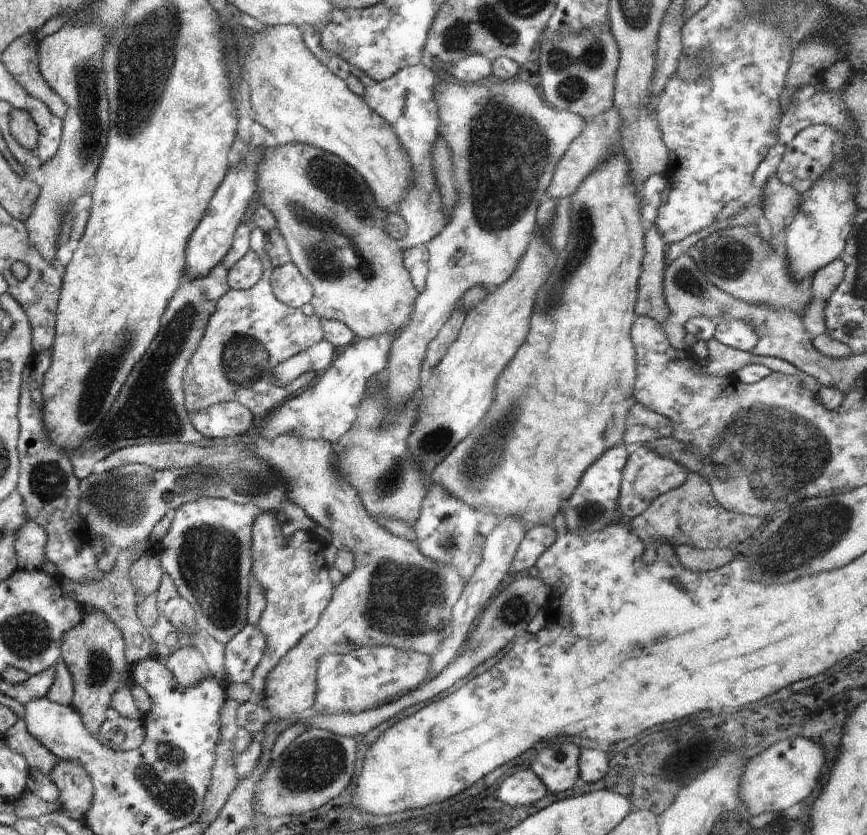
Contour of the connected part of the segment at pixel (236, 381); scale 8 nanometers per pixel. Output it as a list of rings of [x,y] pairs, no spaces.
[[[260,227],[251,230],[249,247],[260,257],[263,266],[260,280],[249,289],[229,288],[224,293],[224,296],[220,297],[220,300],[216,303],[216,310],[208,319],[204,334],[185,368],[183,393],[185,396],[185,407],[190,415],[199,413],[201,409],[208,408],[213,403],[236,401],[247,406],[257,418],[263,418],[268,416],[270,412],[274,412],[284,401],[313,384],[318,378],[319,374],[314,371],[308,371],[297,378],[292,378],[291,383],[283,387],[276,386],[271,380],[272,371],[278,364],[320,342],[323,332],[320,318],[316,314],[306,316],[300,309],[289,307],[274,296],[272,285],[270,284],[273,266],[268,254],[266,254],[266,239],[267,235]]]

